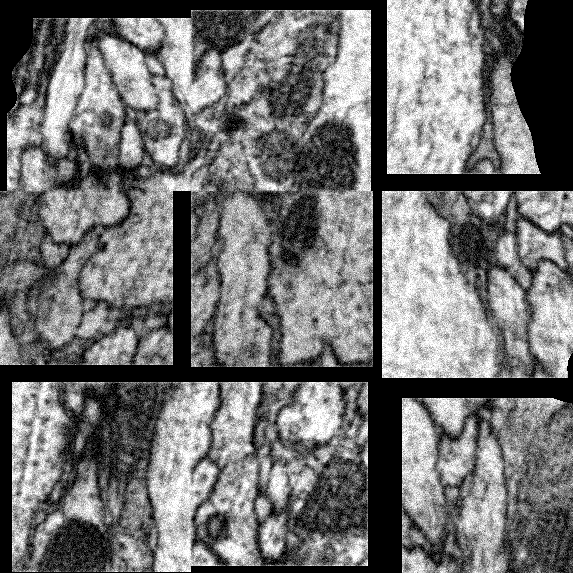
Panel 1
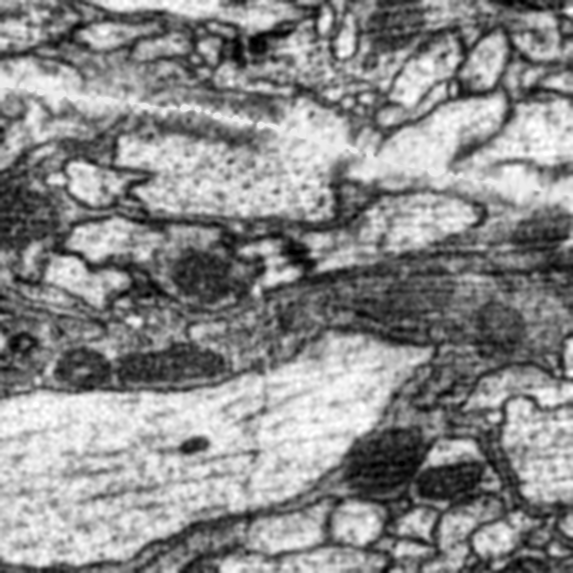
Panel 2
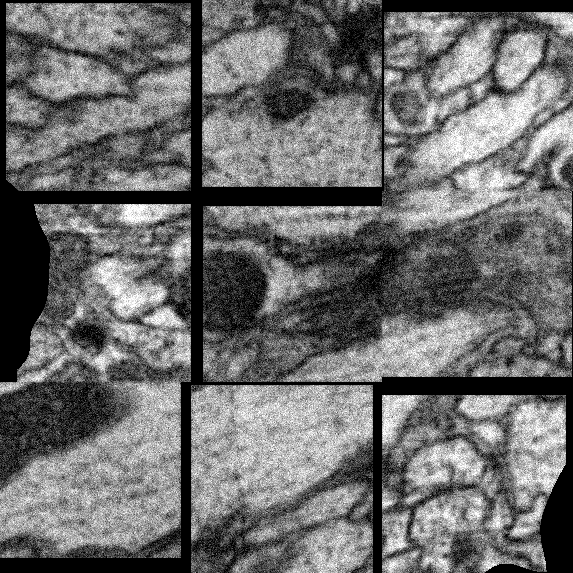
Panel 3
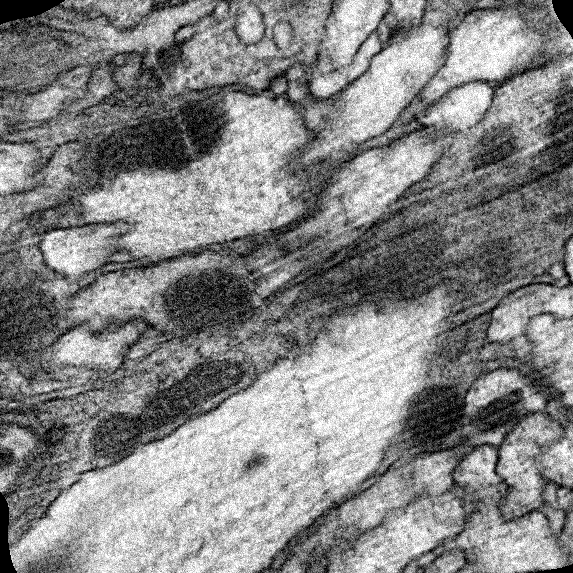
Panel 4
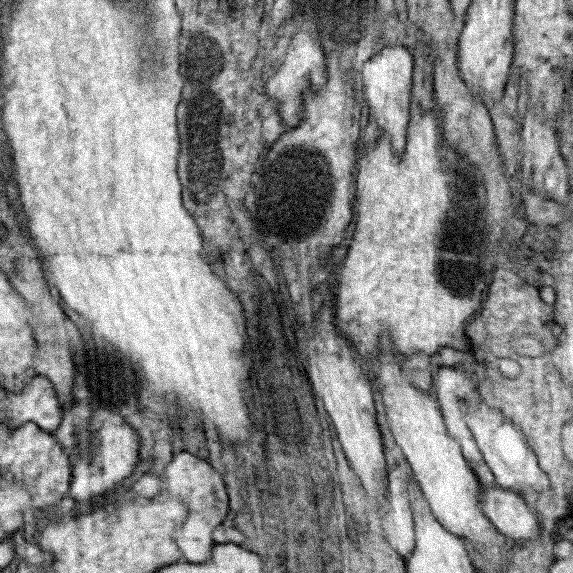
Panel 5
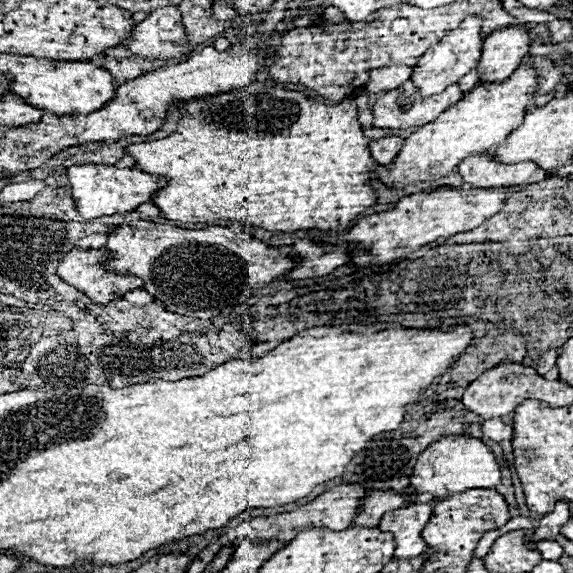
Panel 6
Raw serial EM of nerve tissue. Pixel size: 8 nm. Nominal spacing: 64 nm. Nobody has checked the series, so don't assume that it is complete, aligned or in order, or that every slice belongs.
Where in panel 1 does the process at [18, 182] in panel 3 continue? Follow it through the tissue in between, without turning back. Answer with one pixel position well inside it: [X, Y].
[263, 509]

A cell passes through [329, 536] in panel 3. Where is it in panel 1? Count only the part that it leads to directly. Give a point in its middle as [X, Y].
[562, 339]

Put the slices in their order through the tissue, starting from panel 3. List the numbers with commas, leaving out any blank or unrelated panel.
3, 1, 6, 5, 4, 2

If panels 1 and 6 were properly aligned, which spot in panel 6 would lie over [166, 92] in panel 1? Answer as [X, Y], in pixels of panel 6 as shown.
[448, 99]

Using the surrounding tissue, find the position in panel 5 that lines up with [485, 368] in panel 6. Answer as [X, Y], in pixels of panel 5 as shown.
[221, 473]

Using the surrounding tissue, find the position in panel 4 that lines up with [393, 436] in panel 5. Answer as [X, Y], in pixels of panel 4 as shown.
[392, 124]

